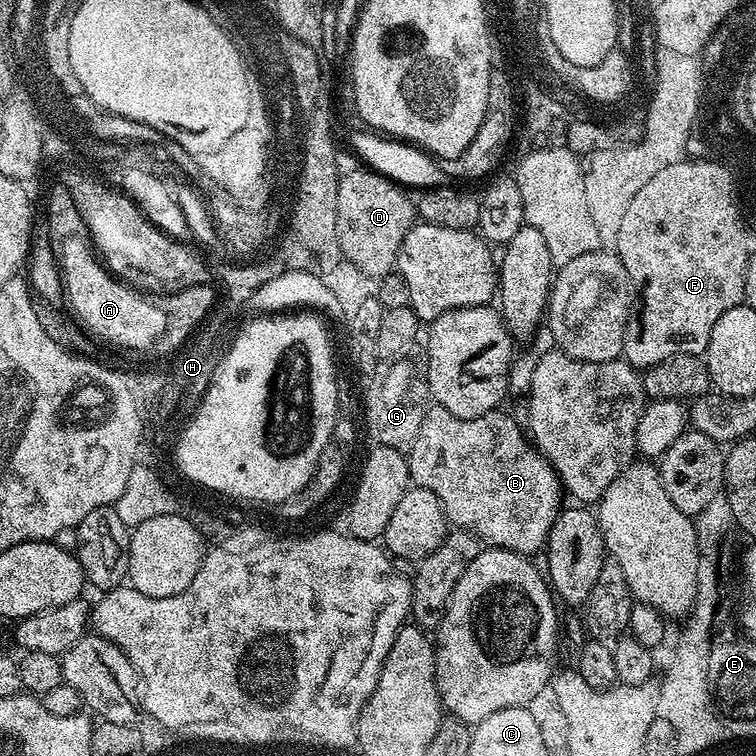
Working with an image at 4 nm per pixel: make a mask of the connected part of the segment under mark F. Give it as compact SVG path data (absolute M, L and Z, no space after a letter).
M685 158L676 165L666 166L660 170L654 178L646 182L642 190L639 190L630 198L630 206L627 207L626 214L621 215L621 226L614 233L614 251L620 257L622 266L626 266L626 274L636 283L640 283L640 292L635 297L632 311L628 314L628 325L624 335L623 359L627 360L633 368L645 370L654 366L656 363L662 363L666 358L672 355L694 355L700 356L707 353L708 343L710 342L710 333L714 331L714 322L726 314L726 310L734 310L734 306L745 303L744 299L744 279L746 278L746 266L750 249L748 249L749 233L745 227L745 217L740 214L741 205L732 199L732 184L729 184L728 176L725 176L720 168L713 167L711 164L701 163L698 160Z

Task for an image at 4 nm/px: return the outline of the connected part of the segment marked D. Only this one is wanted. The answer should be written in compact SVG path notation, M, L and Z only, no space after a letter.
M364 166L354 169L353 172L345 171L341 175L338 182L338 246L344 257L368 278L379 278L395 269L396 255L400 253L402 242L412 225L417 223L417 205L414 200L412 205L412 200L407 194L409 195L396 182Z

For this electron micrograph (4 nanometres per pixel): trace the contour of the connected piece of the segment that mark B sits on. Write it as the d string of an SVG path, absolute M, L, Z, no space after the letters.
M429 407L406 459L411 483L434 493L438 502L442 502L444 516L453 529L470 532L485 545L511 552L533 554L547 545L550 530L562 511L562 485L548 459L526 435L521 421L519 424L504 410L487 412L467 420L450 414L450 410L445 408Z

